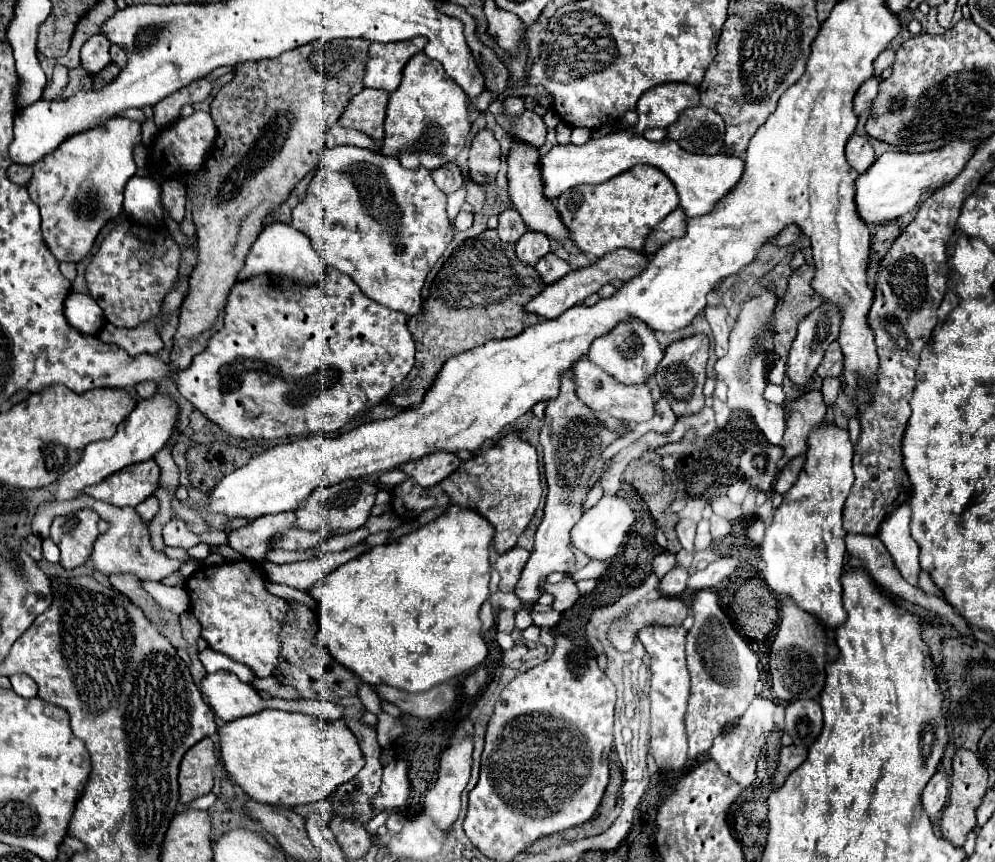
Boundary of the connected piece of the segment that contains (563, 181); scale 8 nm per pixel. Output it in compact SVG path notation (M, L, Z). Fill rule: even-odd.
M617 131L607 137L589 139L583 145L555 145L549 153L539 157L539 169L543 177L543 195L547 199L557 199L563 191L577 185L599 185L639 163L653 165L661 169L679 193L679 207L687 217L699 217L711 211L711 205L719 201L719 197L727 195L729 189L737 185L743 173L743 159L737 155L693 155L683 149L675 141L649 141L643 135L633 131Z

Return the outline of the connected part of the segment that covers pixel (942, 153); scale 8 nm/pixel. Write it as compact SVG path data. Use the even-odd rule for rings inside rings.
M957 139L957 141L949 141L945 147L941 149L935 149L935 151L927 151L927 153L903 153L903 151L887 151L883 153L881 157L875 159L875 163L863 173L859 175L857 179L857 209L859 209L859 215L863 217L863 221L869 223L869 227L877 225L877 223L885 223L885 221L893 221L901 215L905 215L907 211L911 211L921 195L925 191L935 191L935 189L941 189L943 185L951 183L955 179L955 175L959 171L963 171L965 163L971 159L971 155L977 151L979 143L977 141L963 141L963 139Z

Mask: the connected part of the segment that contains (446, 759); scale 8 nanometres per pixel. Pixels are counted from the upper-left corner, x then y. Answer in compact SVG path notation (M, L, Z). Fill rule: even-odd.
M465 737L463 741L453 741L441 755L441 765L439 765L439 779L435 783L435 787L425 795L423 801L423 811L425 815L429 815L433 819L433 823L443 831L451 831L453 823L459 817L459 809L461 809L461 793L469 781L469 773L471 773L471 751L473 751L473 739Z

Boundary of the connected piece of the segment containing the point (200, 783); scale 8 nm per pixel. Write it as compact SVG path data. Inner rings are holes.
M201 739L193 745L179 767L179 801L189 803L213 789L213 767L217 763L213 741Z

